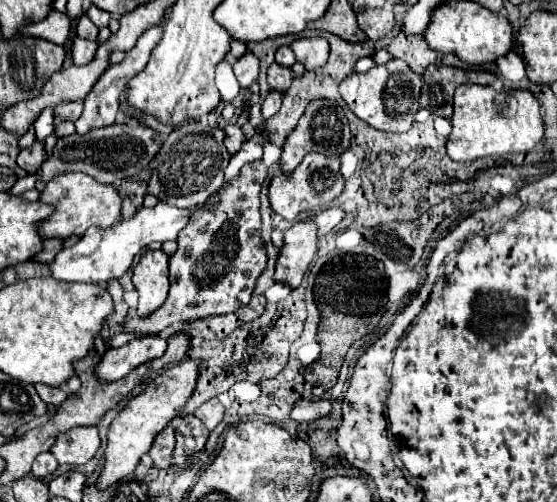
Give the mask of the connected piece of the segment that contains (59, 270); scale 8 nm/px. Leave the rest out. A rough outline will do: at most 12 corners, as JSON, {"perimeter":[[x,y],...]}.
{"perimeter":[[165,202],[129,222],[87,230],[51,262],[51,276],[121,278],[151,242],[175,240],[193,208]]}

